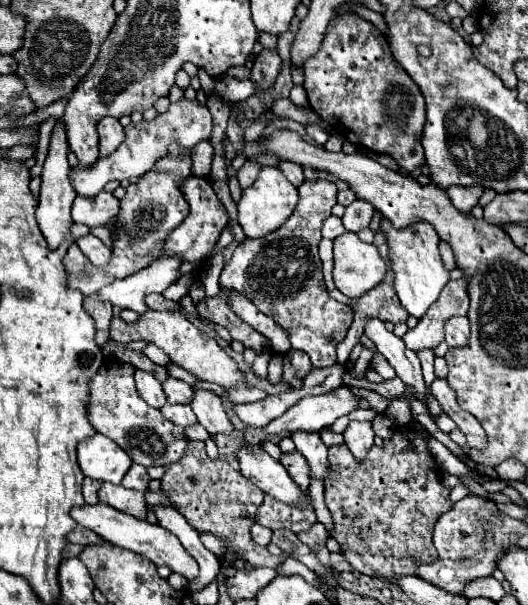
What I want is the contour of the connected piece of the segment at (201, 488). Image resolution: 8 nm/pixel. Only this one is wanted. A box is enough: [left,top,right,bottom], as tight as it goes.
[161,441,285,569]

